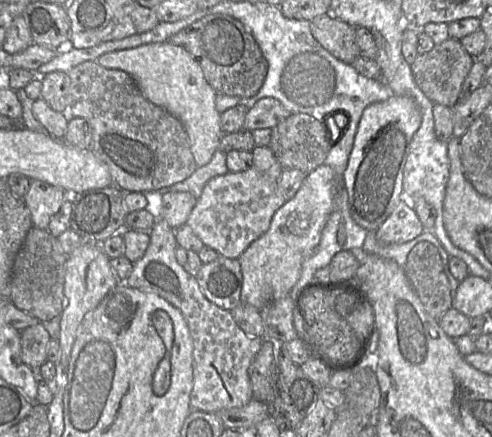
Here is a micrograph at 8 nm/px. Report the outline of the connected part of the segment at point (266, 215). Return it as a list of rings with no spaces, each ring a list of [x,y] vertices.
[[[255,167],[241,172],[230,172],[211,178],[188,216],[186,224],[204,245],[229,259],[238,259],[247,247],[270,227],[274,213],[286,202],[281,194],[277,179],[272,179]]]

